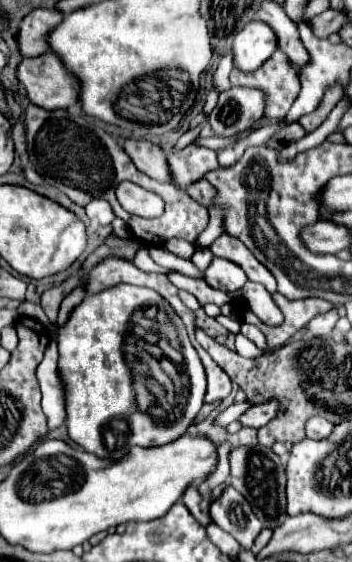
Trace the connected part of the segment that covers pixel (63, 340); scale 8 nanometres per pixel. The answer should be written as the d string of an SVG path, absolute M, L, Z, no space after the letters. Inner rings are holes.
M120 284L106 288L104 292L86 296L68 316L68 320L60 326L50 326L56 332L58 350L60 350L60 374L66 382L66 426L68 436L80 444L86 452L92 452L100 458L122 458L132 446L162 446L178 436L182 436L188 426L194 422L196 414L204 404L206 394L206 372L198 358L198 352L188 340L186 328L180 316L172 310L172 306L152 288ZM146 306L162 306L162 310L170 316L172 324L180 330L182 354L184 360L190 360L190 400L184 406L184 412L174 422L158 420L146 412L140 412L138 404L134 402L134 382L130 366L124 358L122 344L126 338L128 322L134 310ZM120 420L122 424L116 424Z

